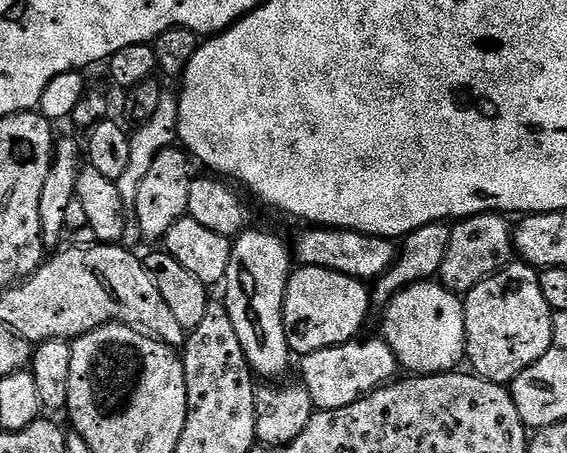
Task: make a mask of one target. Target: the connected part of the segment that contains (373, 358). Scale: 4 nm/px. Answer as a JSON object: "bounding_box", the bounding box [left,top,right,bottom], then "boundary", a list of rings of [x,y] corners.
{"bounding_box":[299,338,398,411],"boundary":[[[383,338],[368,339],[364,344],[360,341],[343,343],[330,349],[318,349],[314,353],[303,356],[300,362],[299,382],[310,393],[312,406],[316,411],[329,411],[330,409],[342,409],[346,405],[354,405],[364,395],[379,392],[385,383],[393,382],[398,375],[396,354],[388,348]]]}

